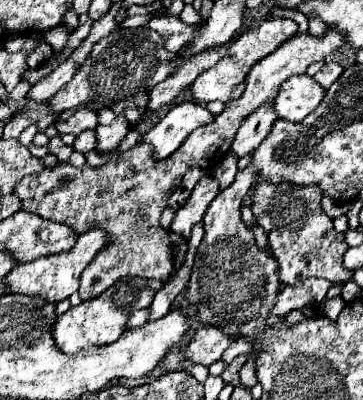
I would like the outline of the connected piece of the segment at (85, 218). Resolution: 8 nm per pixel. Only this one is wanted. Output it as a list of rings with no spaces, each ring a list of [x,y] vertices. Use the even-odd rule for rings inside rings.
[[[328,27],[324,35],[296,33],[286,39],[272,55],[260,59],[246,75],[246,89],[236,101],[228,101],[226,109],[214,119],[214,123],[196,129],[164,163],[156,163],[154,149],[146,143],[118,153],[102,167],[74,167],[70,163],[58,163],[46,167],[42,173],[28,175],[16,185],[16,195],[22,201],[22,209],[36,213],[44,219],[70,225],[76,233],[88,231],[88,227],[100,227],[108,231],[112,243],[84,269],[80,279],[80,297],[94,299],[108,289],[116,279],[124,275],[140,275],[146,279],[166,281],[174,269],[174,247],[166,229],[160,227],[160,215],[168,205],[170,195],[178,189],[184,173],[190,167],[212,169],[230,149],[230,143],[242,123],[260,105],[272,103],[280,83],[292,75],[302,75],[314,61],[322,61],[326,55],[338,51],[344,45],[344,35],[334,27]]]

